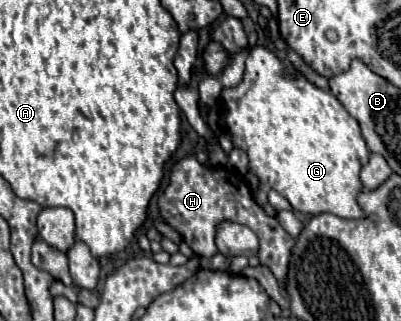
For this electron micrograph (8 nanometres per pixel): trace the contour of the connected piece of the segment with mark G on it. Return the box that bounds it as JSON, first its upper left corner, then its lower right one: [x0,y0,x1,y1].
[221,45,369,219]

